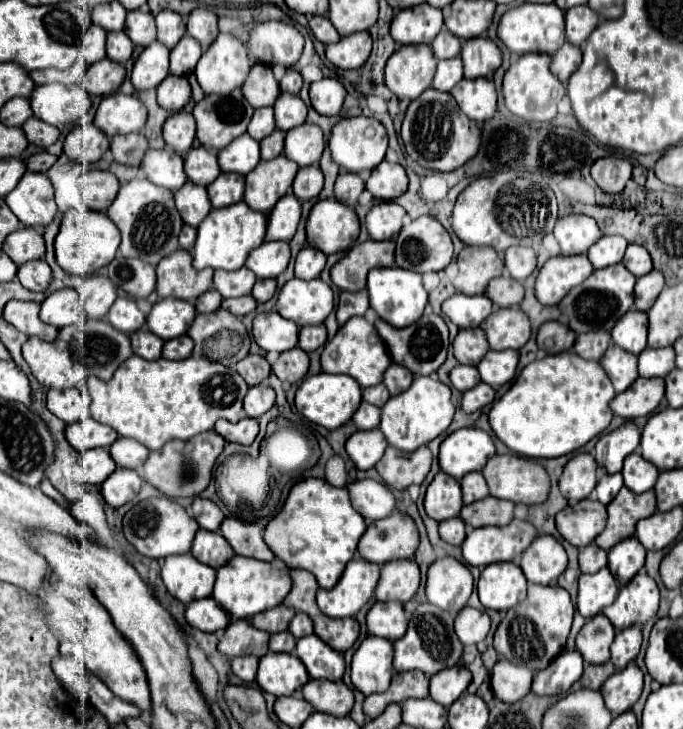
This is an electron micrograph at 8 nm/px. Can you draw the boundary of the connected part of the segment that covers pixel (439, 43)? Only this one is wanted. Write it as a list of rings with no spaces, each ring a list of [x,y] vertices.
[[[442,29],[438,33],[438,37],[432,41],[432,51],[436,59],[452,59],[458,57],[462,49],[462,41],[458,37],[454,37],[448,29]]]

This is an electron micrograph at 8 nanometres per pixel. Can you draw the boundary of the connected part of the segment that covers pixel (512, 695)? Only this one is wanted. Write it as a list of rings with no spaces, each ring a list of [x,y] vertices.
[[[500,659],[490,673],[490,685],[500,701],[514,703],[530,693],[532,671],[528,667],[518,667],[506,659]]]

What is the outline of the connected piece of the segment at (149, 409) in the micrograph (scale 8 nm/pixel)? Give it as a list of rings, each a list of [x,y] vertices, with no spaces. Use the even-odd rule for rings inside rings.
[[[132,355],[116,369],[110,381],[88,377],[88,389],[92,397],[92,417],[104,425],[110,425],[122,437],[140,441],[148,449],[160,449],[170,439],[188,441],[190,437],[202,431],[210,431],[218,419],[228,419],[236,423],[242,417],[246,417],[242,409],[242,399],[248,391],[246,381],[238,377],[236,369],[230,369],[230,367],[224,367],[224,365],[206,361],[206,359],[188,357],[184,361],[168,361],[168,359],[146,361],[138,355]]]

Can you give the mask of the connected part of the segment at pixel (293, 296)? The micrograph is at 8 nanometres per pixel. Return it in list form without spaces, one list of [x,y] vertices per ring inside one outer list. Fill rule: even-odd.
[[[290,279],[278,295],[278,313],[296,325],[320,325],[334,307],[332,289],[322,279]]]

